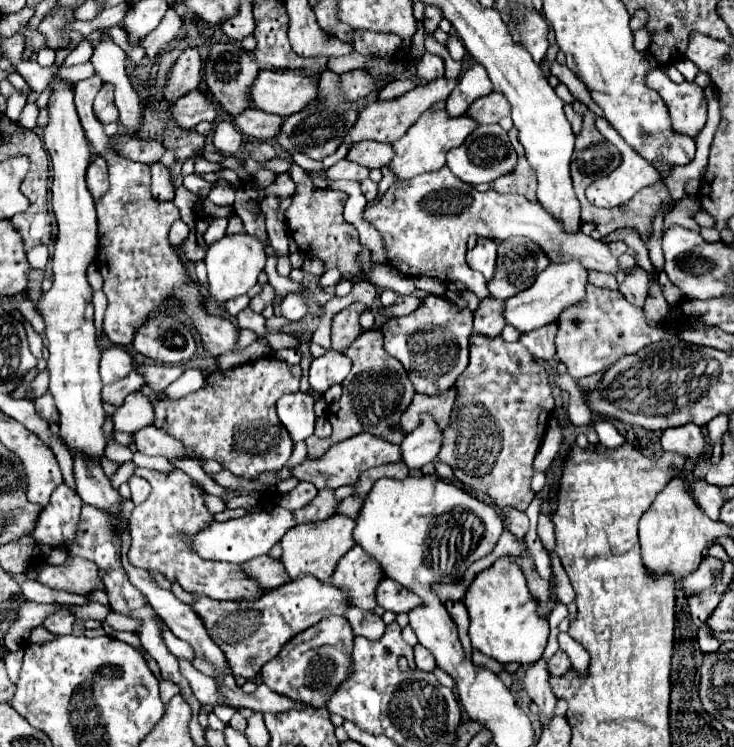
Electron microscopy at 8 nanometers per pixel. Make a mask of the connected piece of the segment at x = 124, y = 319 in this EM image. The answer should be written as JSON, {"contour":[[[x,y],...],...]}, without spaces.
{"contour":[[[97,76],[77,82],[75,106],[93,152],[99,152],[99,156],[105,158],[109,166],[111,188],[97,202],[99,247],[96,266],[105,280],[103,292],[109,302],[103,318],[103,330],[113,344],[129,346],[135,330],[145,322],[145,318],[153,318],[153,314],[161,310],[161,304],[167,298],[173,298],[185,306],[185,314],[201,332],[201,342],[205,350],[213,358],[219,358],[221,354],[235,350],[235,344],[239,340],[239,328],[227,318],[211,316],[201,308],[199,288],[189,282],[187,268],[167,238],[171,224],[179,220],[177,206],[173,202],[153,200],[149,166],[121,158],[119,152],[113,148],[113,138],[105,134],[103,124],[93,114],[93,100],[101,86],[103,82],[97,80]]]}

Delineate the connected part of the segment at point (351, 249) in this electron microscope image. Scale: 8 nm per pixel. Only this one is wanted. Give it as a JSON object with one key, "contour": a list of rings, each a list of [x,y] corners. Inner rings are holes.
{"contour":[[[293,164],[293,168],[289,170],[293,182],[296,184],[296,193],[293,196],[293,204],[287,210],[286,226],[289,226],[289,232],[293,236],[293,240],[297,242],[297,246],[307,252],[313,254],[317,258],[321,258],[325,262],[325,268],[337,268],[341,272],[343,278],[353,278],[361,272],[361,266],[357,264],[357,256],[363,250],[363,246],[359,244],[359,236],[355,234],[355,230],[351,228],[351,224],[347,224],[343,220],[343,210],[345,202],[347,202],[347,194],[345,192],[335,192],[335,190],[317,190],[313,186],[312,178],[307,176],[307,172],[299,166]]]}

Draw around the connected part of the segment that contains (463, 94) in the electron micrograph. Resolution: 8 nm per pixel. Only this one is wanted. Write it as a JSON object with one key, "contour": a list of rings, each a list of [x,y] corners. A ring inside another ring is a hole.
{"contour":[[[475,64],[461,74],[459,84],[447,98],[447,112],[453,116],[461,116],[467,112],[467,108],[477,98],[487,96],[491,92],[493,92],[493,88],[491,88],[491,80],[489,80],[485,68],[481,64]]]}

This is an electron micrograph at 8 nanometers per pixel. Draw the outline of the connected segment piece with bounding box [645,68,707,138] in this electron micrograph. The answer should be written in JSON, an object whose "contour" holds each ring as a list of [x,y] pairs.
{"contour":[[[661,68],[649,70],[645,84],[647,88],[655,90],[667,104],[671,126],[677,134],[695,138],[703,130],[707,122],[707,102],[701,86],[695,82],[675,84]]]}

